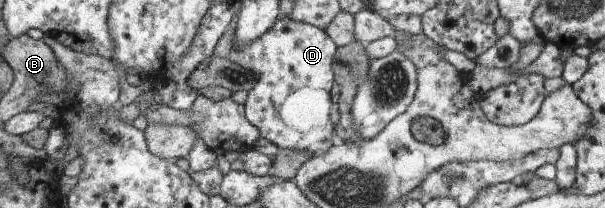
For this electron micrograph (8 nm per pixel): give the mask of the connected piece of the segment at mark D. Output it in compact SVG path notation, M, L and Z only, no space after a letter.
M280 16L273 28L250 45L240 49L232 48L228 59L246 70L259 74L254 86L247 92L244 105L245 115L250 124L260 130L262 138L266 138L270 144L275 144L279 149L311 151L313 154L324 153L332 146L332 136L335 132L330 120L332 108L330 90L332 86L336 86L332 67L337 51L336 42L324 30L291 20L288 16Z

